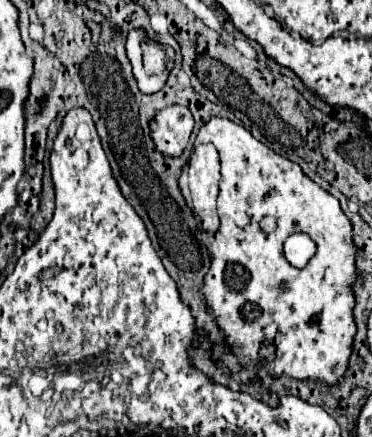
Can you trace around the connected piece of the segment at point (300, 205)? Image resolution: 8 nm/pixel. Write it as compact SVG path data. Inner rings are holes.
M214 116L208 120L197 135L196 145L206 142L212 142L216 146L222 162L218 194L220 230L214 234L212 246L208 246L212 254L212 266L202 286L202 294L208 300L218 326L224 330L228 342L240 344L244 348L260 348L260 344L266 342L262 328L270 322L276 322L276 354L274 360L268 362L268 370L286 374L296 380L324 380L334 386L338 382L338 376L342 376L348 366L350 340L356 334L356 326L352 322L354 294L350 288L350 284L356 282L356 246L352 244L350 220L344 216L338 200L322 190L318 184L314 184L300 170L298 164L274 154L246 128L230 122L228 118ZM268 214L276 216L276 230L272 234L264 234L258 226L258 222ZM292 232L308 232L318 244L316 256L302 270L292 268L282 254L282 244ZM314 316L318 316L318 322L312 320Z

